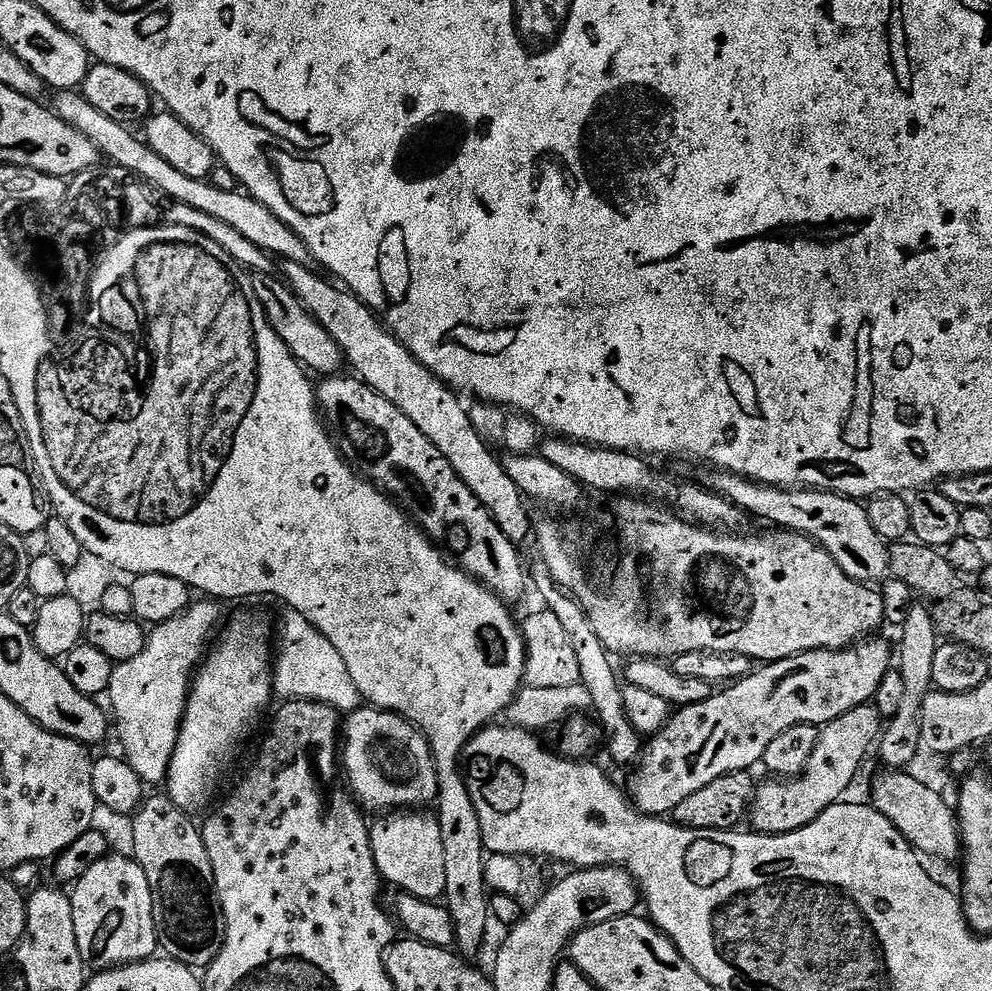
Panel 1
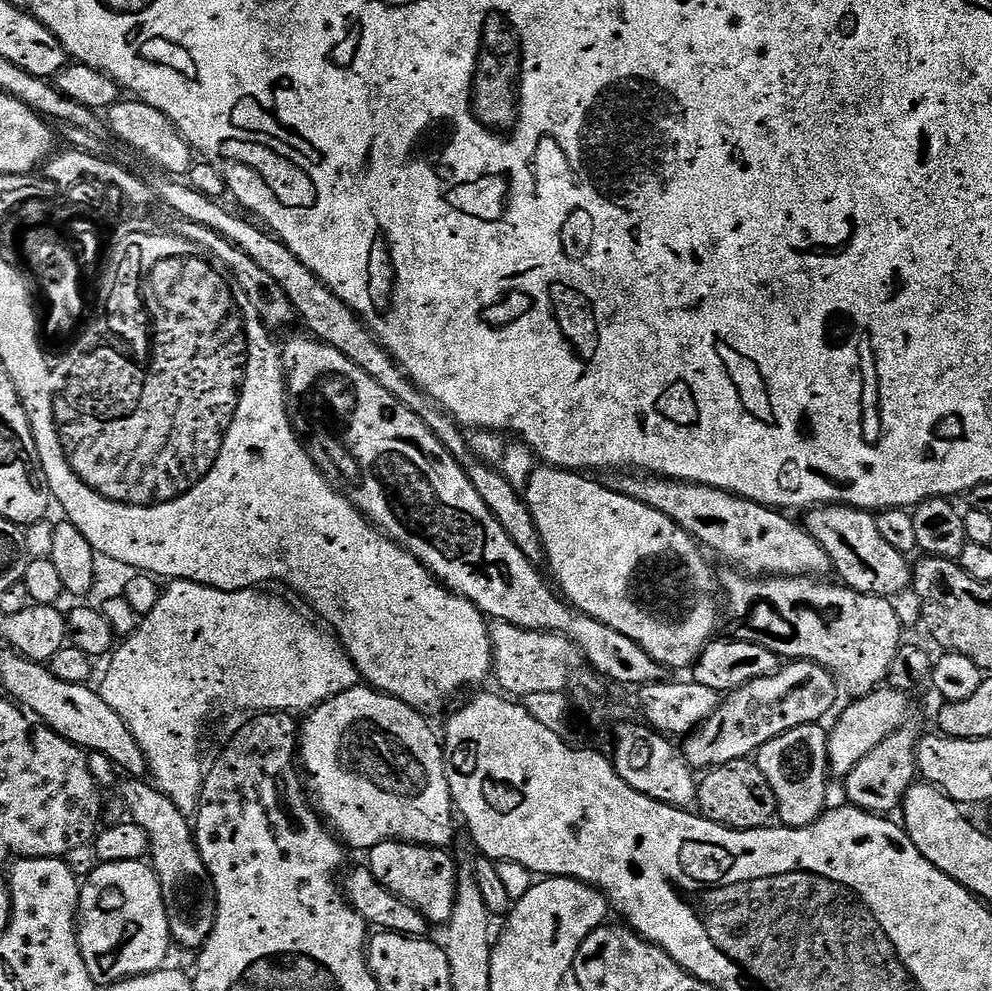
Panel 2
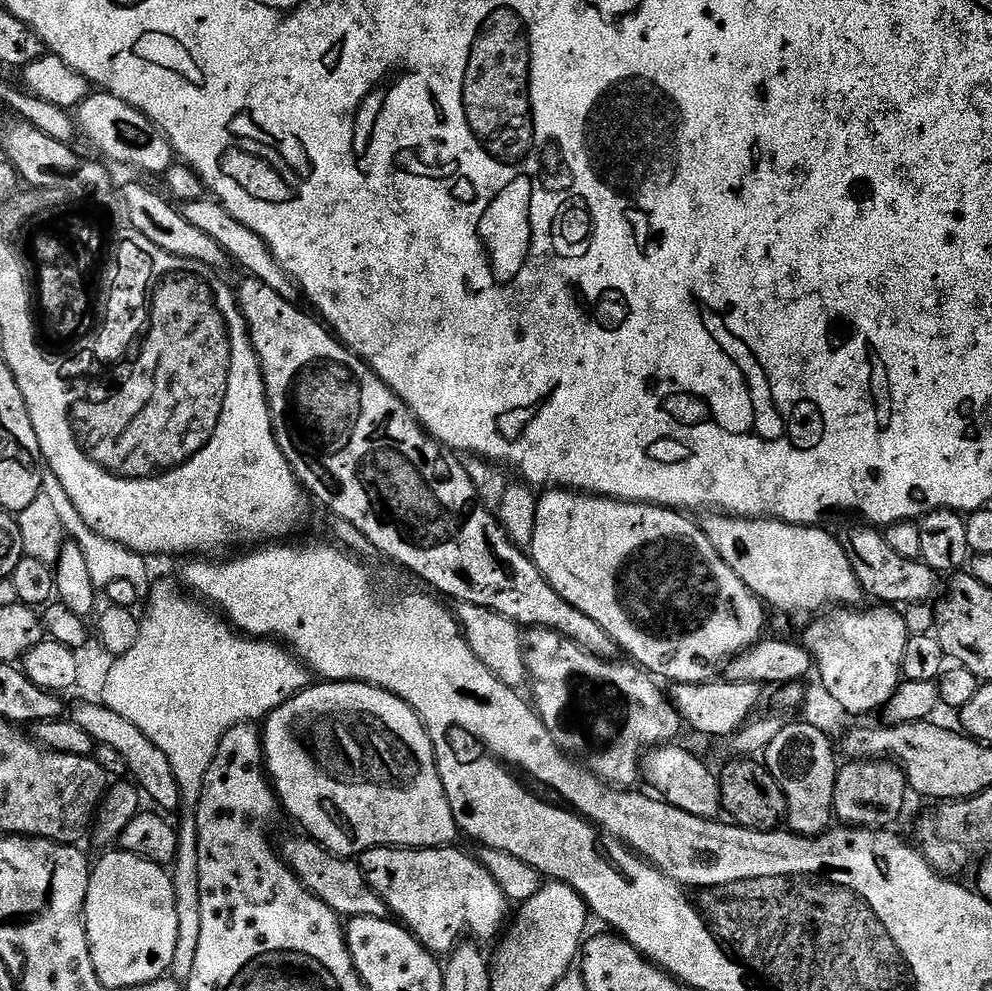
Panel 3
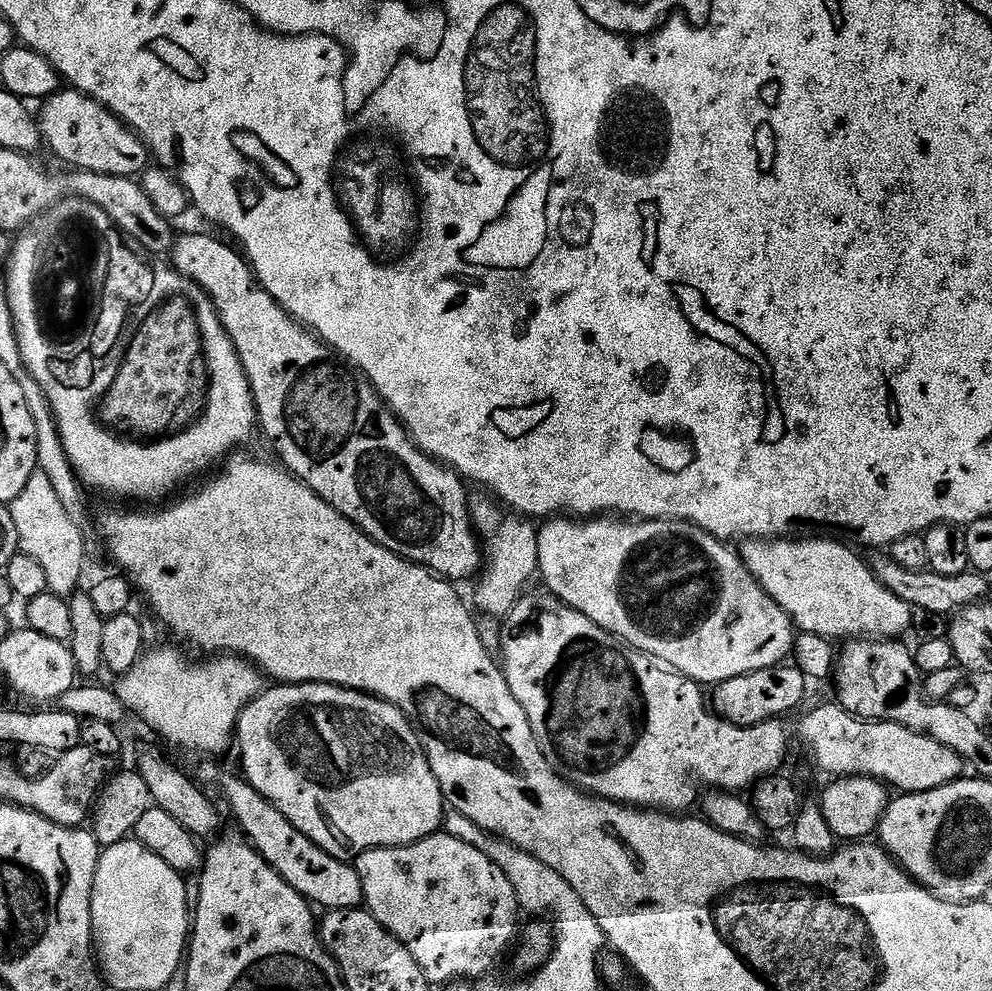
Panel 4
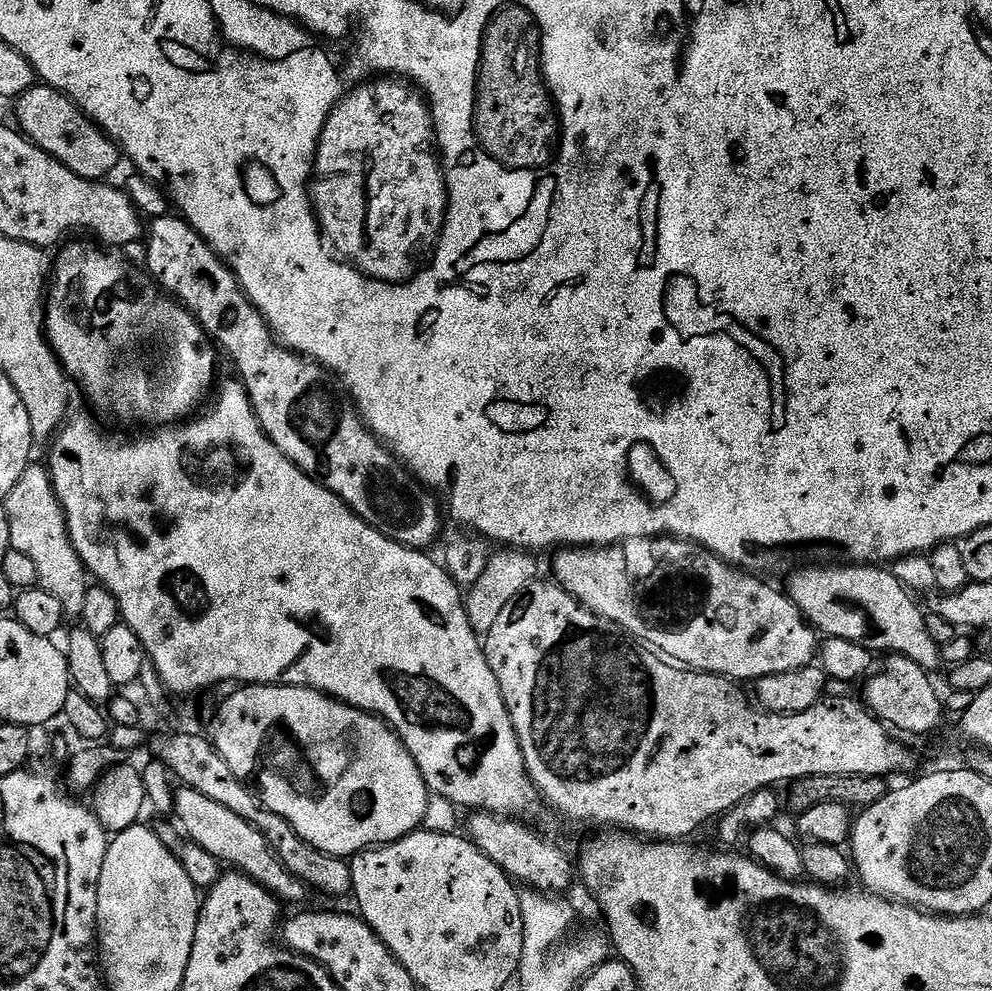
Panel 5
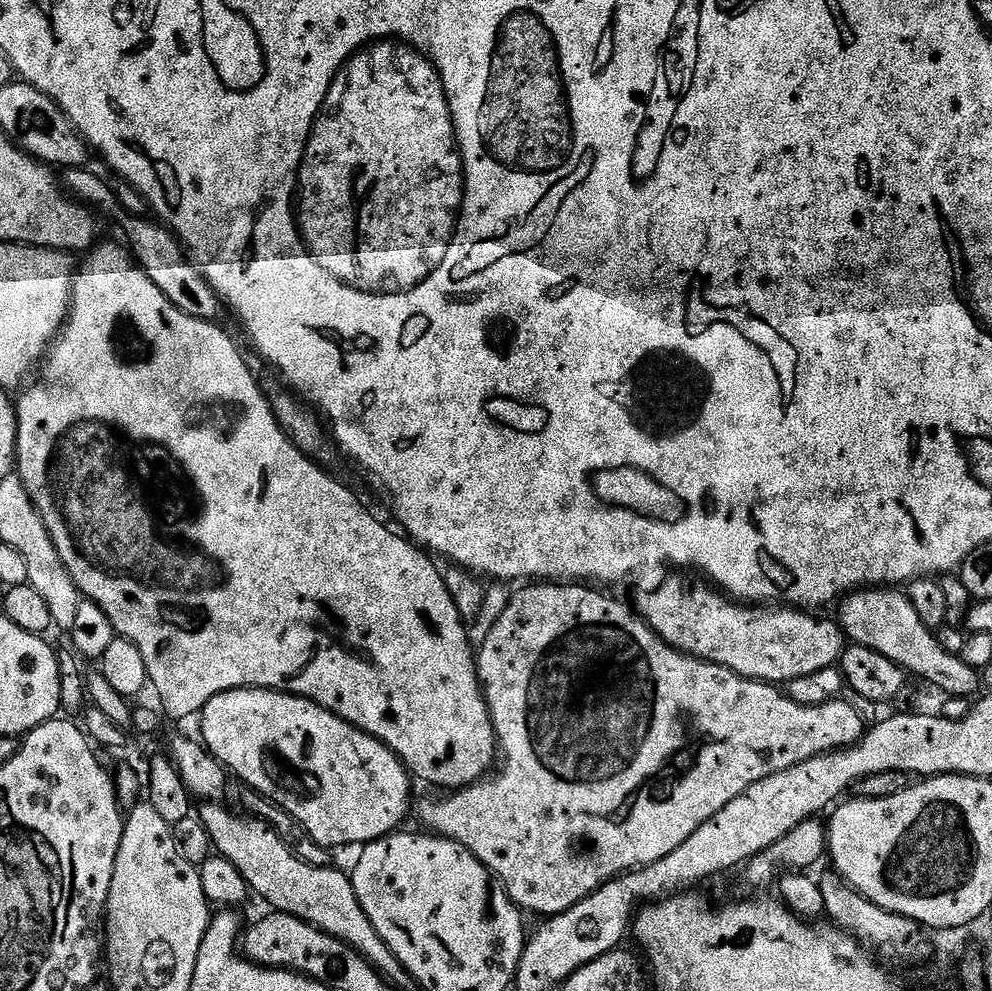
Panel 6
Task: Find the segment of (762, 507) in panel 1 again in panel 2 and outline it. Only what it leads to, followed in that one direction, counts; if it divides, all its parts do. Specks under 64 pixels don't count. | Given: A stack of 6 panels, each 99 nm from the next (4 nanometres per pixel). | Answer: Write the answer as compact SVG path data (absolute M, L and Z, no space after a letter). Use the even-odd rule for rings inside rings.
M839 504L807 509L802 527L820 543L832 562L837 576L855 592L871 596L897 596L902 590L913 587L913 565L903 552L894 550L878 531L876 517L862 508L845 508Z

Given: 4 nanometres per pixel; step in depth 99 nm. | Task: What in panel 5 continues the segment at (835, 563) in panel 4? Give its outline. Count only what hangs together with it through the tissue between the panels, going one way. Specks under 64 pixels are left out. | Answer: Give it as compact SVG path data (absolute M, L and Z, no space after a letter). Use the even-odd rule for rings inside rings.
M804 566L801 572L793 571L787 577L788 588L786 587L787 595L791 596L794 603L800 607L800 613L803 614L805 620L816 629L817 633L823 634L825 637L832 637L834 639L848 639L850 642L857 643L858 646L867 648L873 654L891 654L893 656L905 656L910 658L910 662L914 662L918 666L922 666L926 670L933 670L932 668L941 667L942 664L942 648L934 642L934 638L930 638L930 630L928 629L928 622L925 613L920 613L920 608L915 604L913 593L909 592L907 588L903 588L898 582L898 578L894 578L894 574L887 567L884 566Z

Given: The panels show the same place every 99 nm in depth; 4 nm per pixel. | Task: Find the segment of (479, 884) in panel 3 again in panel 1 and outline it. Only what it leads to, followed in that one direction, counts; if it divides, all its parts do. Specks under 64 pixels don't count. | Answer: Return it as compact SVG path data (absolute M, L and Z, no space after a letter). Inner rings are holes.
M396 810L391 814L379 817L377 824L371 825L372 853L376 869L380 871L381 877L388 880L402 892L409 892L420 897L421 900L439 901L446 890L446 865L444 852L442 851L442 830L438 826L435 815L424 810Z

